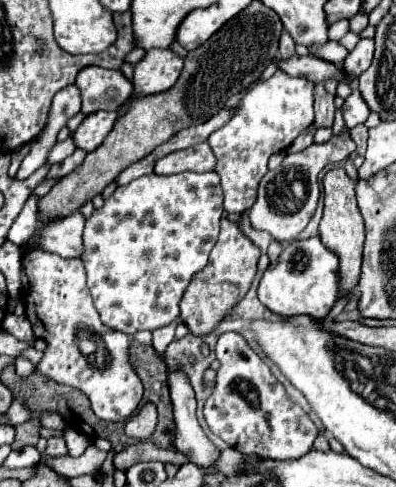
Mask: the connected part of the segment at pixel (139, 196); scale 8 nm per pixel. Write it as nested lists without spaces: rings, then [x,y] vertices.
[[[157,173],[143,175],[115,189],[101,209],[95,209],[85,223],[83,233],[83,265],[87,271],[87,287],[101,315],[101,321],[115,331],[135,335],[139,331],[155,331],[179,317],[181,297],[191,277],[207,265],[207,257],[219,235],[223,215],[221,177],[217,173],[177,173],[161,177]]]

